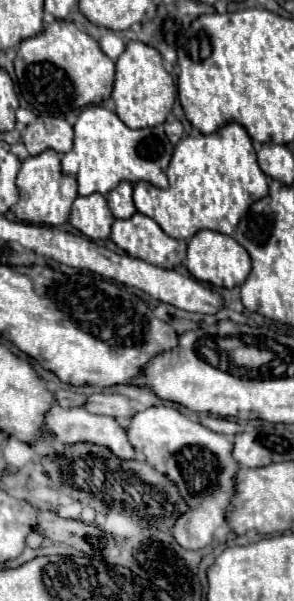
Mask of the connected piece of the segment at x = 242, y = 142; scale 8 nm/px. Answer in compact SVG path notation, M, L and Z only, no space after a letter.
M228 123L210 135L184 137L174 147L168 181L168 189L136 183L134 205L174 239L190 239L202 229L232 235L248 207L268 191L268 179L258 167L252 141L238 123Z

